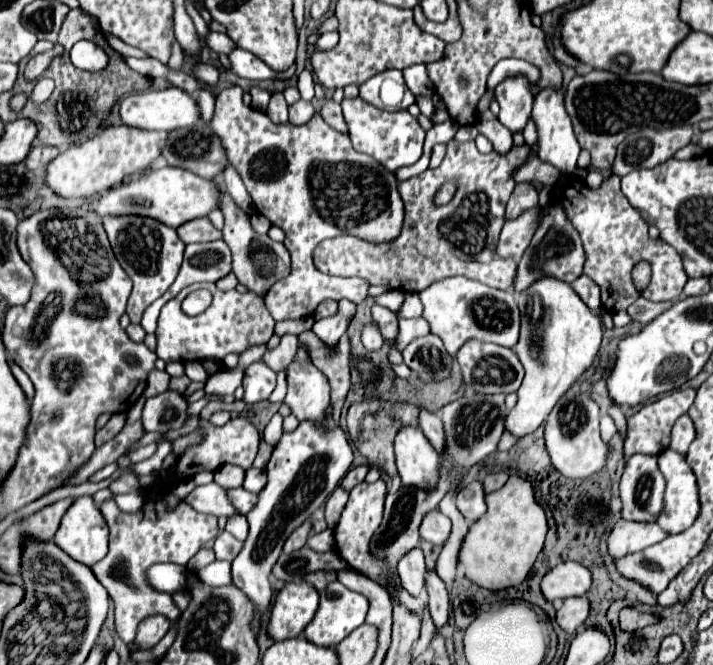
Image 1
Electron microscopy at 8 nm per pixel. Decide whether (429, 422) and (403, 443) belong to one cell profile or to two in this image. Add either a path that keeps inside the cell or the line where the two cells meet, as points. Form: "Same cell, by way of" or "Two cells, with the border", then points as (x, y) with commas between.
Two cells, with the border (417, 425), (417, 427), (421, 428), (421, 431), (424, 433), (424, 436), (428, 438), (430, 444), (432, 444), (432, 446), (438, 451), (439, 455)

